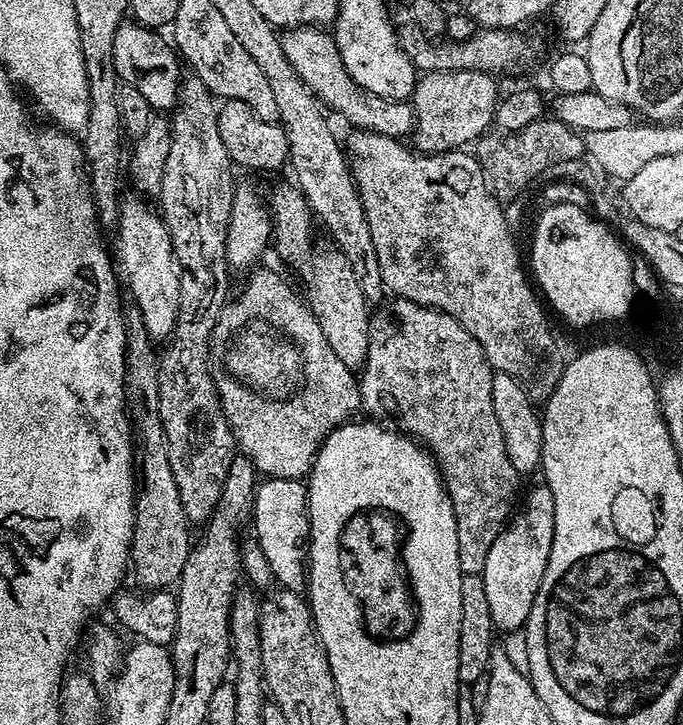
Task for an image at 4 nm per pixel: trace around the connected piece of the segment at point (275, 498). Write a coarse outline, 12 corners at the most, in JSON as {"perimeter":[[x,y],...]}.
{"perimeter":[[259,481],[255,539],[281,588],[303,589],[308,489]]}

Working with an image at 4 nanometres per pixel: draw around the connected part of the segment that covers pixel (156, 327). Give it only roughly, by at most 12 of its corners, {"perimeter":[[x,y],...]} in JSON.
{"perimeter":[[119,201],[115,255],[153,341],[178,318],[180,263],[163,215]]}

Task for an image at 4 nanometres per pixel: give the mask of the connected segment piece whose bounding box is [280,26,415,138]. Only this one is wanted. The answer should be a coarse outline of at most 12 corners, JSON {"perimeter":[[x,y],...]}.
{"perimeter":[[287,29],[282,50],[325,109],[355,129],[404,138],[408,100],[364,91],[344,68],[335,35]]}

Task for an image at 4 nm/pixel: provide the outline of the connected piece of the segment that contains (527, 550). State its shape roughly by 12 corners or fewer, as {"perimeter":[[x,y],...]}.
{"perimeter":[[554,494],[528,496],[483,570],[492,623],[530,618],[554,542]]}

